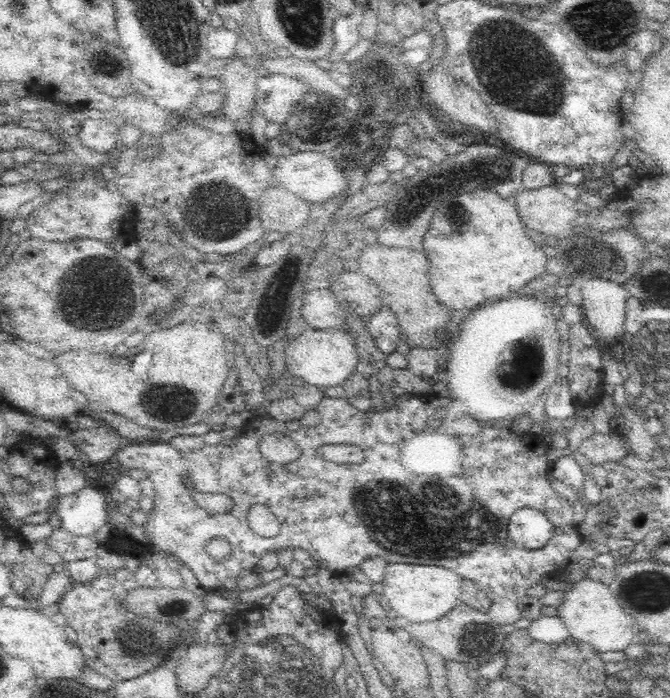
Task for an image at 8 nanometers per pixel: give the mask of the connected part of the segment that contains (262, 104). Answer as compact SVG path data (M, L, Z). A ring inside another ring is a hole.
M261 74L255 88L255 112L260 112L269 123L278 122L278 124L284 126L290 116L293 105L299 99L302 99L304 90L303 83L294 77L279 74Z

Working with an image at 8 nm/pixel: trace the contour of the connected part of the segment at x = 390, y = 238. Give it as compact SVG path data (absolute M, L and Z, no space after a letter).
M472 143L459 153L448 155L445 161L432 163L429 170L420 171L402 181L397 195L385 206L385 219L375 230L378 244L384 247L422 250L423 236L430 228L431 218L442 201L476 190L491 190L498 196L512 199L521 189L523 172L530 161L529 157L505 146Z

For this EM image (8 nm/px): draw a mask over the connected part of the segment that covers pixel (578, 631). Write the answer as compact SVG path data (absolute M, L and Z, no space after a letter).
M584 579L574 582L570 590L564 591L565 597L557 608L557 614L572 638L590 644L600 652L618 652L632 644L636 624L632 615L625 612L611 589L596 580Z

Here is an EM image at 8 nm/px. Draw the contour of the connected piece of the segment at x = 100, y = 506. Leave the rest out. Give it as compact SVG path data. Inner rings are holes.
M88 486L66 494L64 498L60 497L57 513L60 516L61 528L75 536L93 537L100 527L108 522L106 521L108 520L106 504L108 504L108 498Z

